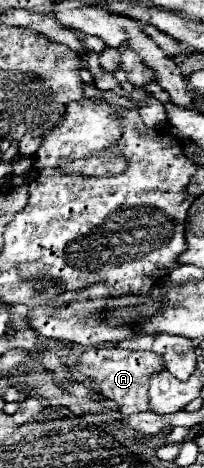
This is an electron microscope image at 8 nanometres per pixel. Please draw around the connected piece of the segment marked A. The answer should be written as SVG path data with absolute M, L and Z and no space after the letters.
M88 348L80 354L76 366L82 376L86 376L104 398L118 404L122 414L136 414L150 410L148 408L148 376L160 372L164 368L162 358L154 352L130 352L128 356L122 354L120 348Z

